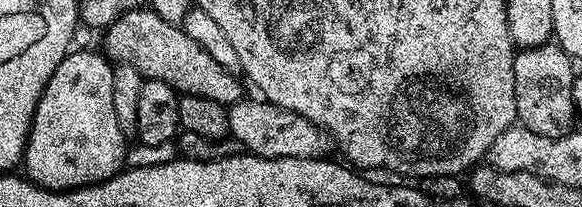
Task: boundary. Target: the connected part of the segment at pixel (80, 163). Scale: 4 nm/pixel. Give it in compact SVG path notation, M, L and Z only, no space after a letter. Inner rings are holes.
M79 50L68 53L57 72L49 76L49 84L41 92L41 100L31 118L31 130L27 133L27 148L23 151L22 169L26 177L45 190L75 190L79 186L93 186L115 177L124 169L128 139L121 124L117 124L117 108L113 108L113 66L102 53Z

